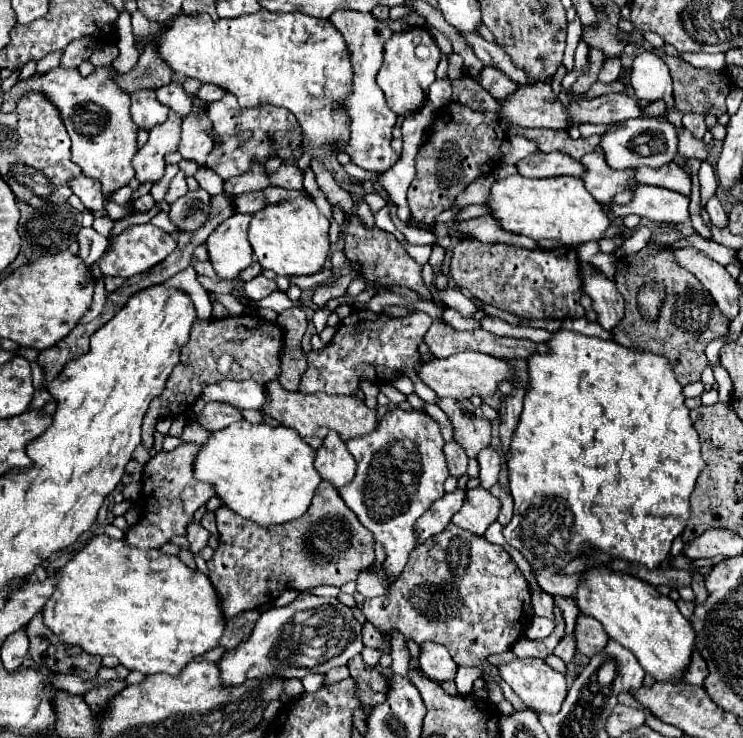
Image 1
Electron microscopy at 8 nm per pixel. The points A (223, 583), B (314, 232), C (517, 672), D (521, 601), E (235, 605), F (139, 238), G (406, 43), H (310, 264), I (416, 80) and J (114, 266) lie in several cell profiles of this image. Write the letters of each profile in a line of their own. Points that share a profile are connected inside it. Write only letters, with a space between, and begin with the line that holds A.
A E
B H
C
D
F J
G I

